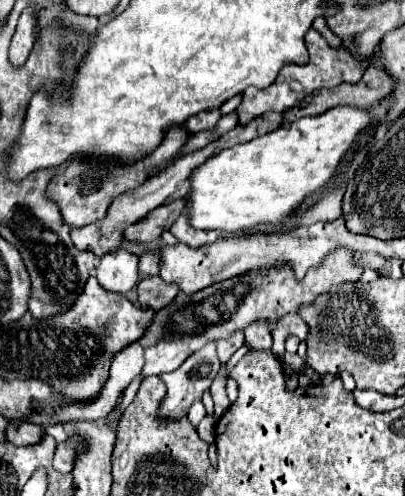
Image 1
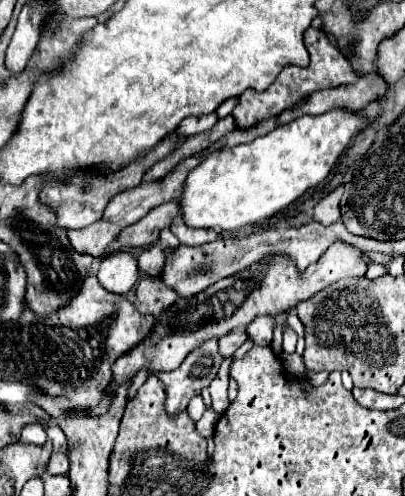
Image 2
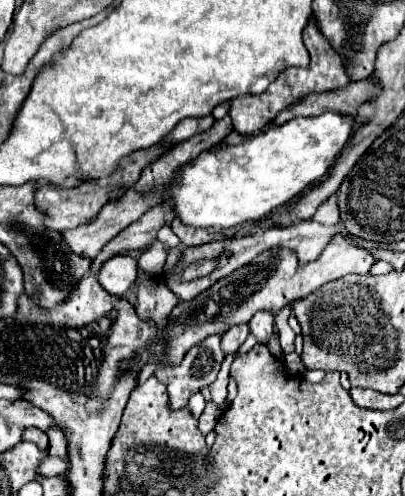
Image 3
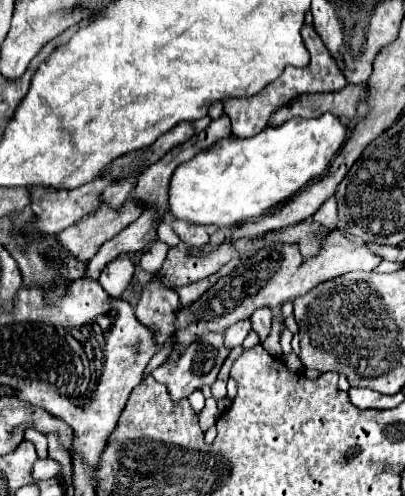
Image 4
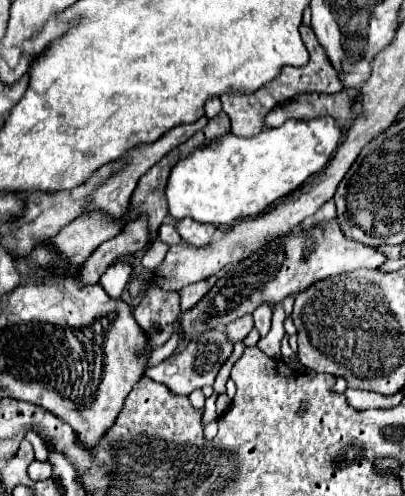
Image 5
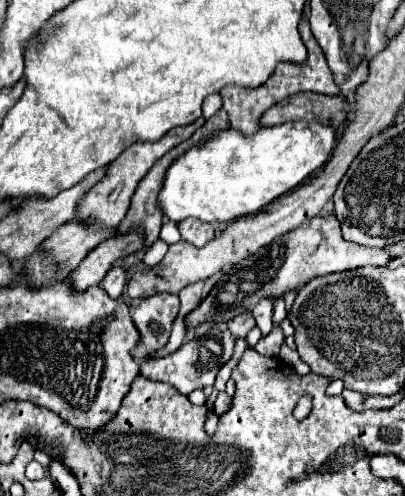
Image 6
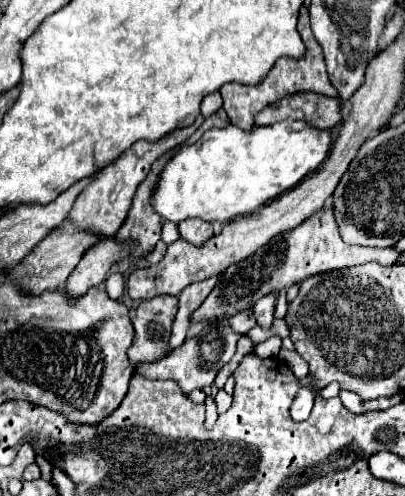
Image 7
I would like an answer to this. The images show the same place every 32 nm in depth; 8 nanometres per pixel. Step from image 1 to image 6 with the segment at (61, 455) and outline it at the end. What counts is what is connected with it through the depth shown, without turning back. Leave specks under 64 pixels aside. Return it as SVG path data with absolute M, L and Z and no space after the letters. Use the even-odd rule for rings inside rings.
M32 462L32 464L26 468L26 476L28 476L30 480L42 480L42 478L48 476L48 468L42 466L42 464L38 464L38 462Z

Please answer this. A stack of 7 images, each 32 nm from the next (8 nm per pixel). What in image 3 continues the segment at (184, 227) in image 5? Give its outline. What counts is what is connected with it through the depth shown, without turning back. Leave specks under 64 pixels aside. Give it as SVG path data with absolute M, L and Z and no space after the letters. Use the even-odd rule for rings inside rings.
M178 216L172 220L172 232L180 238L184 246L200 246L214 240L214 230L210 228L188 228Z

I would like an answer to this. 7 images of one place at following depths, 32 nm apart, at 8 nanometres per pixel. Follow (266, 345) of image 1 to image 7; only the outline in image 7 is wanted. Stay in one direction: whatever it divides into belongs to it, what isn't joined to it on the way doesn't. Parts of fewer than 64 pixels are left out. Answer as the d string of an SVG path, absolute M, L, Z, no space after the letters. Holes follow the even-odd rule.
M264 296L264 300L256 302L256 308L252 308L256 322L262 330L270 330L272 328L272 320L274 320L274 306L276 306L276 296Z

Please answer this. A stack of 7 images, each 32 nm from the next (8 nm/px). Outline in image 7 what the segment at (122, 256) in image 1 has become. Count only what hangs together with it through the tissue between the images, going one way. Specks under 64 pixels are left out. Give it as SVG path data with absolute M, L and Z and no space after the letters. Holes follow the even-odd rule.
M112 272L112 274L106 278L104 286L106 286L108 296L110 296L112 300L118 300L118 298L124 294L124 276L122 276L120 272Z

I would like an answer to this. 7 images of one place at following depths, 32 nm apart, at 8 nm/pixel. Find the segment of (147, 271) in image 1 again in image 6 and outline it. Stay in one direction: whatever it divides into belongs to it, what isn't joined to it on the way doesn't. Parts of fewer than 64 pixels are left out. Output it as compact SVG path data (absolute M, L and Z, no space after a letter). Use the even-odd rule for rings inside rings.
M156 240L156 242L146 250L146 254L144 254L144 264L146 264L148 268L158 266L158 264L162 262L162 258L166 256L166 252L168 252L168 244L162 242L162 240Z

